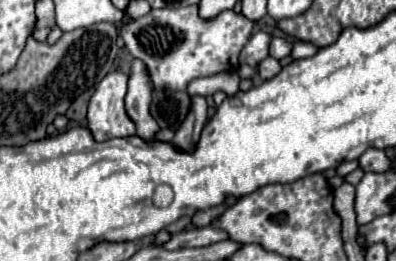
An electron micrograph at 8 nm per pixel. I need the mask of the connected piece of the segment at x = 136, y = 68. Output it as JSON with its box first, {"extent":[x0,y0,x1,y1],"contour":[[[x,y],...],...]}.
{"extent":[124,59,160,143],"contour":[[[132,59],[124,107],[126,115],[136,123],[136,135],[140,135],[140,139],[148,139],[148,143],[160,131],[156,119],[152,119],[150,103],[152,103],[152,81],[148,69],[140,59]]]}

